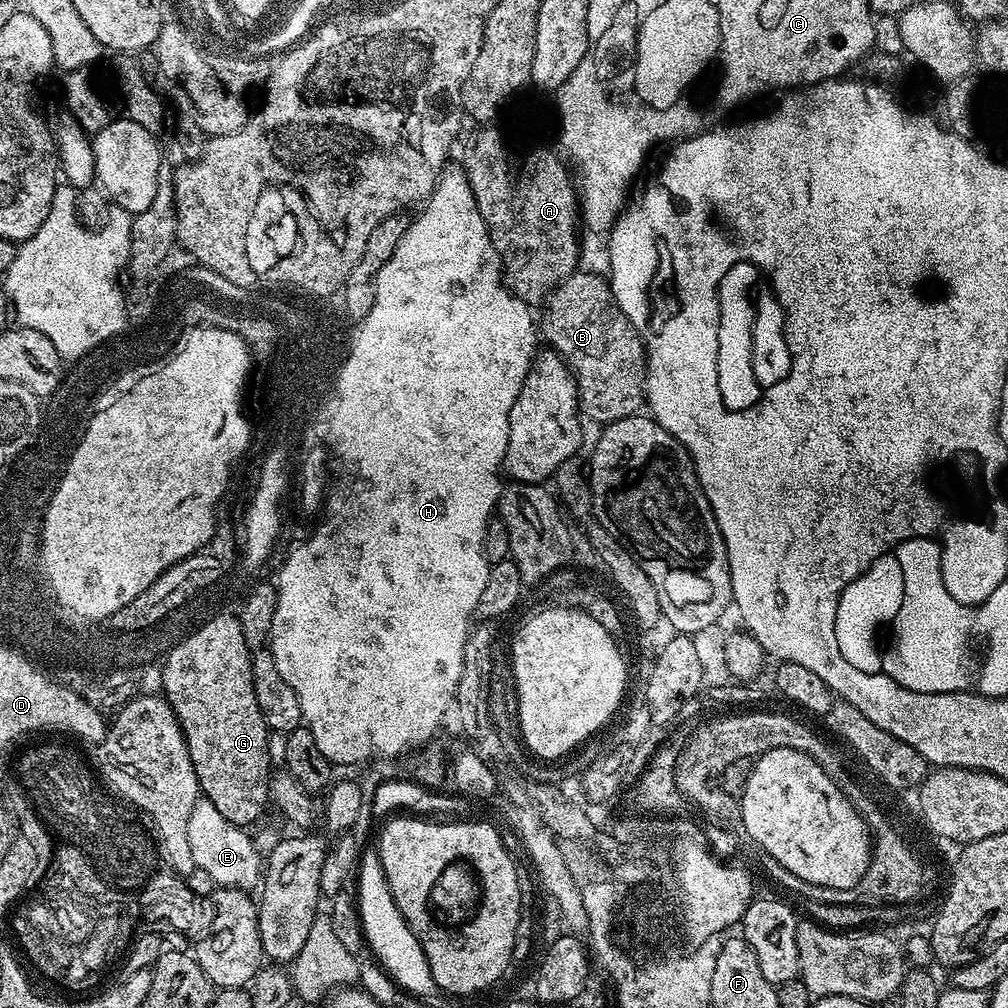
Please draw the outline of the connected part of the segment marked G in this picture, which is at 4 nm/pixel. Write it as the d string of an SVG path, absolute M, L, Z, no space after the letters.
M215 620L210 622L210 626L200 631L200 636L185 638L169 651L169 658L162 665L161 672L164 672L160 676L160 684L164 687L162 695L168 701L168 705L174 710L174 714L180 723L180 728L184 732L184 741L190 750L190 762L194 762L194 774L200 783L203 799L213 803L215 809L228 822L239 826L249 826L248 824L254 823L263 814L264 803L267 805L270 800L268 794L268 782L270 779L270 771L268 772L268 736L270 737L270 729L268 723L262 718L262 710L258 710L258 702L254 694L254 682L252 681L252 659L248 653L244 631L241 628L236 628L236 624L232 624L232 620Z

